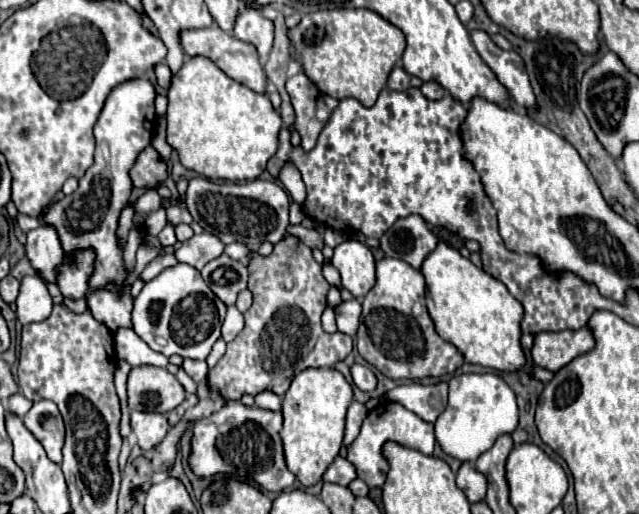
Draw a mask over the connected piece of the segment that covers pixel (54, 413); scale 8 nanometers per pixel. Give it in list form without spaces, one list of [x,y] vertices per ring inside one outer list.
[[[39,400],[25,414],[25,426],[41,442],[47,452],[47,458],[55,464],[61,464],[61,448],[65,442],[65,424],[57,410],[57,404],[51,400]]]

